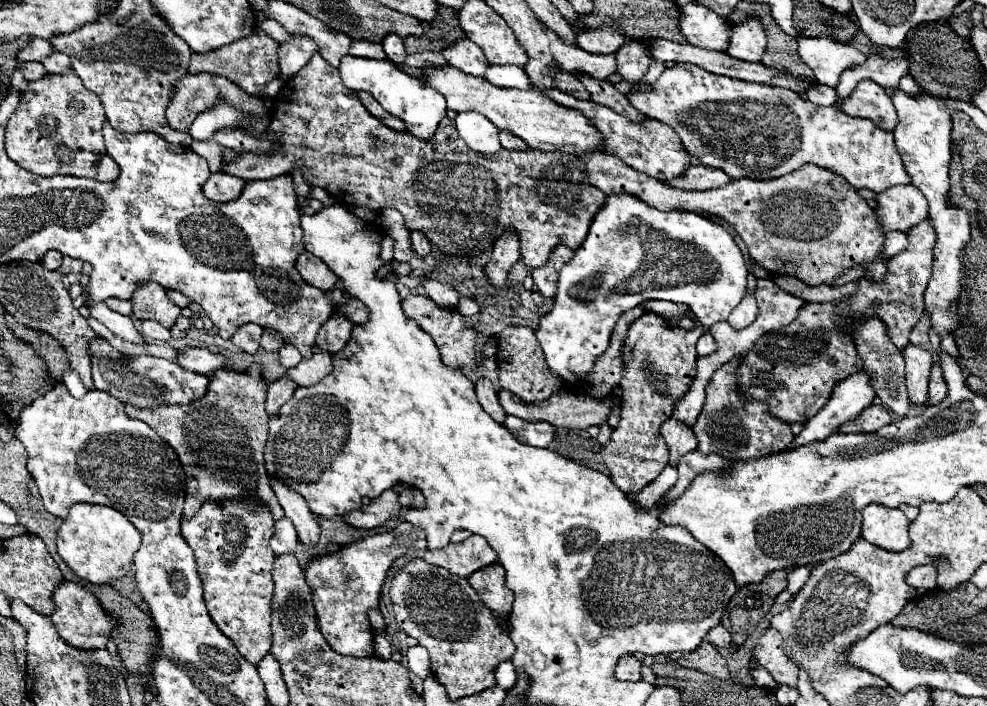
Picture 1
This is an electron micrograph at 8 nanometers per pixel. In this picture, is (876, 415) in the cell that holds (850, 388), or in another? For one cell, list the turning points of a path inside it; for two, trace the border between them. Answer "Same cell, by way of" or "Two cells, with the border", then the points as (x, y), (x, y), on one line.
Two cells, with the border (838, 432), (839, 427), (843, 423), (855, 420), (855, 417), (858, 417), (859, 413), (863, 412), (863, 409), (873, 404)

